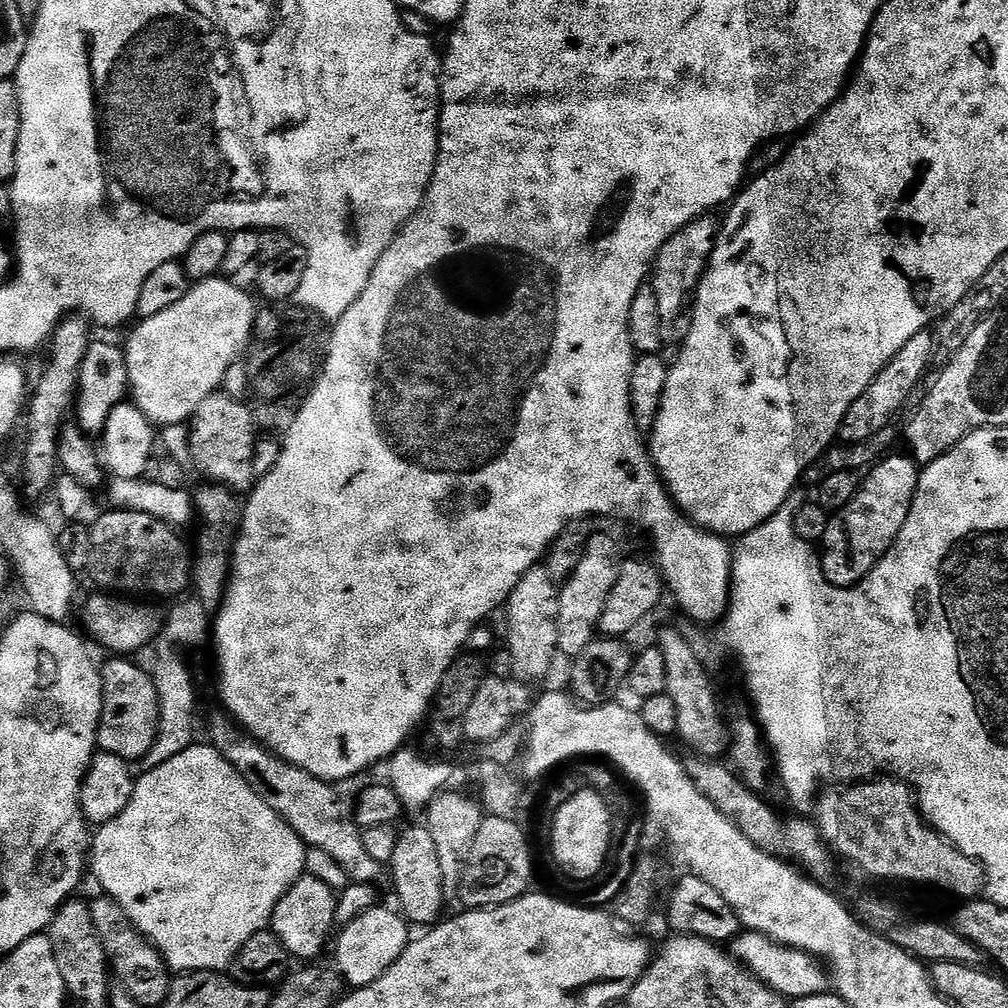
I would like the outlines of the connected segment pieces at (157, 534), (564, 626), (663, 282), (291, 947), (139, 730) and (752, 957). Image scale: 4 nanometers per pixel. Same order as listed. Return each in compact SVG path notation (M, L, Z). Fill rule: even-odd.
M108 510L105 516L91 521L90 527L90 566L86 576L100 587L97 589L112 594L131 594L136 598L180 598L189 591L193 553L189 541L187 544L173 525L150 514Z
M600 532L589 535L586 554L582 554L582 562L578 562L578 570L574 570L568 580L563 581L560 588L560 601L558 602L558 652L561 657L574 658L590 646L592 640L597 639L599 619L602 618L602 612L606 609L607 599L610 598L610 592L618 579L620 562L625 559L626 552L620 549L620 544L612 536Z
M712 214L700 216L697 220L691 220L686 226L682 226L682 230L678 230L678 234L670 237L656 256L656 263L652 265L650 273L650 287L654 294L658 294L661 325L669 326L668 324L674 323L679 318L684 303L686 308L690 297L696 291L697 284L704 277L704 271L708 269L721 225L721 221L715 220L714 217Z
M307 874L301 876L298 882L294 882L290 890L286 890L278 906L274 906L270 930L278 938L278 942L286 946L289 957L296 959L297 956L298 959L304 960L300 962L312 962L315 961L312 960L315 956L323 954L327 944L329 947L334 929L337 927L335 922L337 897L337 893L332 892L330 886L318 882L318 878Z
M108 658L100 668L102 678L102 714L100 725L96 731L96 743L100 752L109 752L129 762L138 762L154 746L158 738L158 722L160 721L160 703L158 702L158 686L154 686L154 678L147 667L139 668L132 658Z
M741 931L740 935L730 942L730 955L744 969L751 972L753 976L757 976L766 986L770 986L779 996L789 1001L801 1000L807 996L829 991L830 976L822 967L821 961L809 956L807 952L798 951L797 948L775 944L766 934Z

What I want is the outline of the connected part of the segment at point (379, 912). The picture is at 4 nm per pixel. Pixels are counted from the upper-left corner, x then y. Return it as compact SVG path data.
M384 906L374 907L368 912L361 914L361 916L353 918L352 922L339 929L338 935L335 937L335 971L340 973L345 985L351 986L353 989L365 988L370 986L370 982L378 982L378 978L382 978L382 974L386 974L386 970L390 970L390 966L394 966L394 962L403 954L405 948L408 947L410 943L408 931L410 931L410 925L403 915L396 910L387 912Z

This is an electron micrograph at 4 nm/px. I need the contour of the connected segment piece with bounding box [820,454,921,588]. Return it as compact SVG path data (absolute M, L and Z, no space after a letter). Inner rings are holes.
M889 454L879 462L871 465L870 471L867 473L869 476L865 475L863 477L858 494L844 507L842 513L844 521L841 524L836 521L839 520L836 518L829 519L828 521L828 529L822 539L822 546L824 546L825 552L822 552L820 556L820 565L824 567L824 577L835 588L851 588L858 581L864 579L864 575L888 553L890 546L896 543L898 534L910 514L910 506L912 505L912 499L920 481L921 469L918 467L916 461L912 459L911 455L896 455Z

